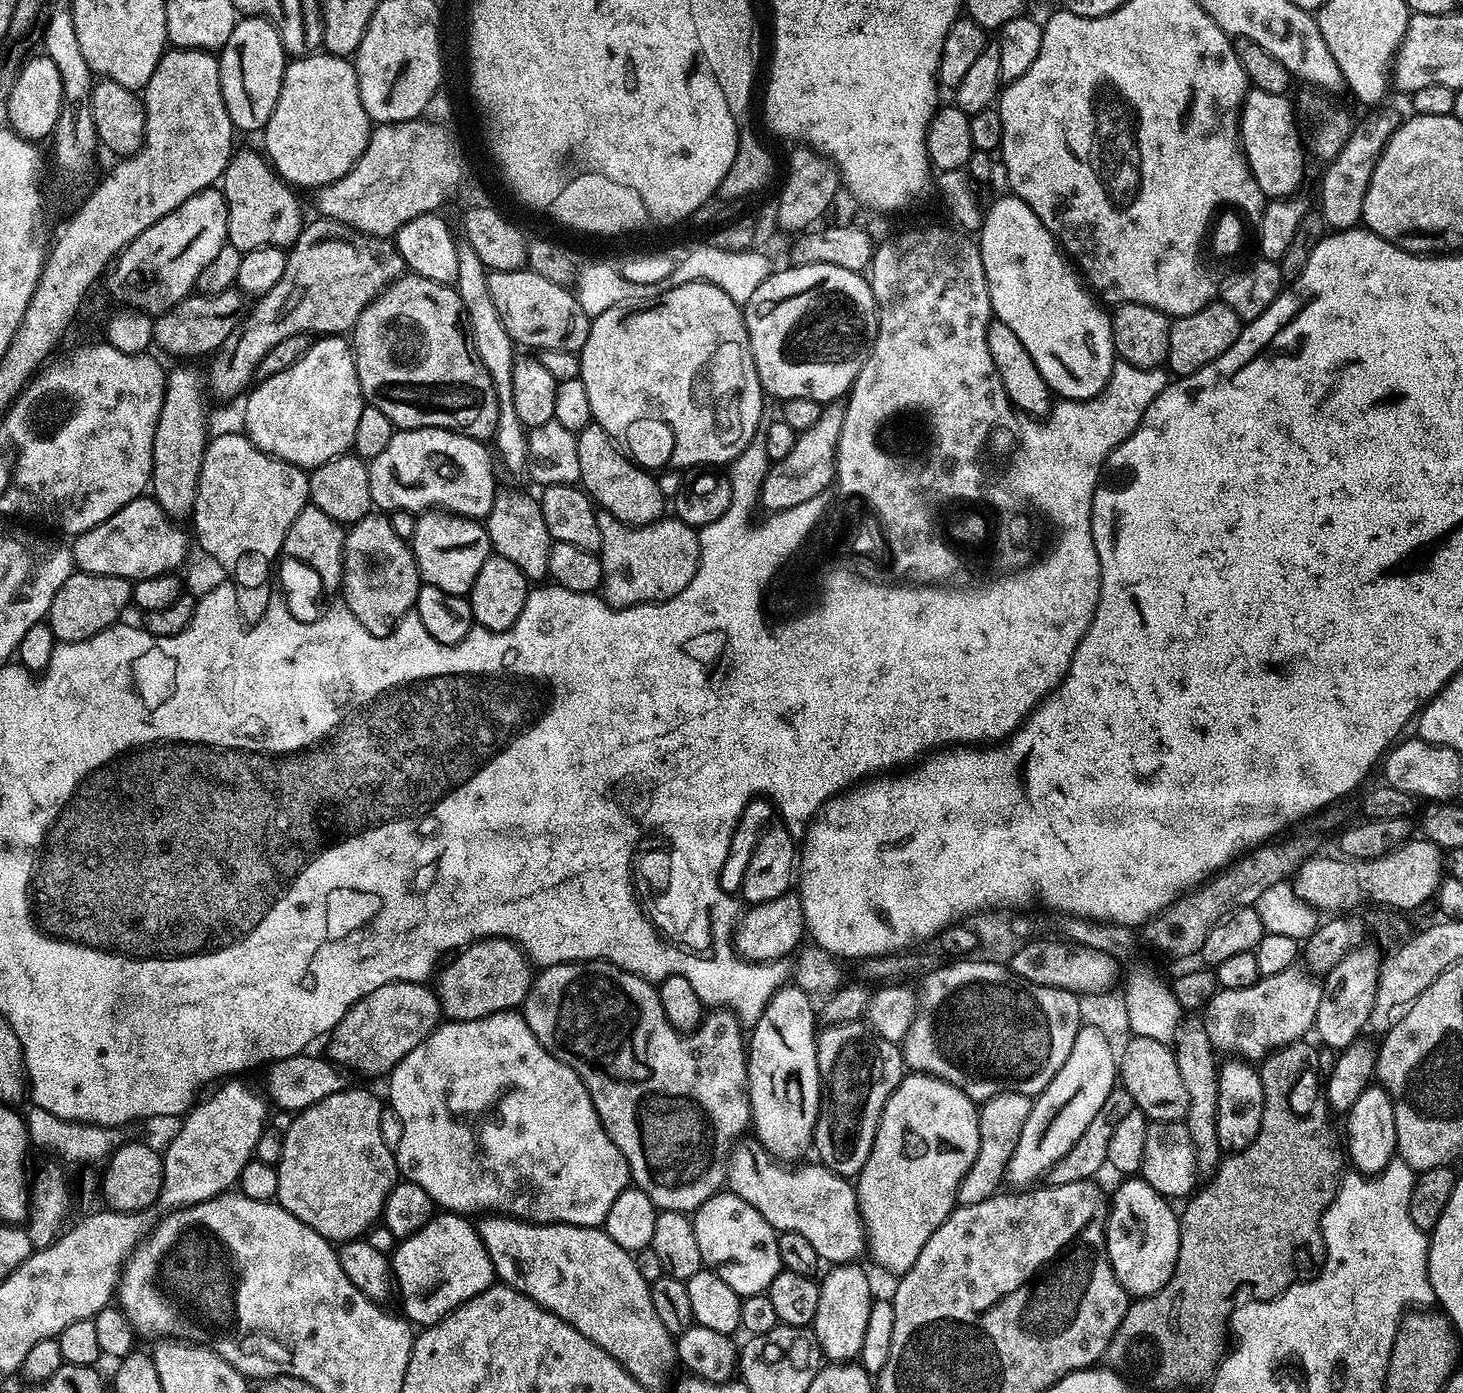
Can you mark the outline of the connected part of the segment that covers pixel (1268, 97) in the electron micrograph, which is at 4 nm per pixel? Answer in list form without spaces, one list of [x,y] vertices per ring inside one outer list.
[[[1252,88],[1240,110],[1240,143],[1244,146],[1244,157],[1268,198],[1291,197],[1299,193],[1296,191],[1304,180],[1304,144],[1296,129],[1298,112],[1288,99],[1287,95],[1266,94]]]

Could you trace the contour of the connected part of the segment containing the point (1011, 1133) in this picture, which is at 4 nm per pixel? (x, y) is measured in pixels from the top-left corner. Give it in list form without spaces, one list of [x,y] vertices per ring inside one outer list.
[[[1003,1092],[994,1098],[983,1101],[979,1105],[980,1121],[978,1122],[978,1154],[964,1175],[956,1198],[960,1204],[986,1202],[986,1198],[997,1195],[1001,1191],[1008,1175],[1008,1163],[1014,1158],[1014,1146],[1018,1146],[1018,1138],[1022,1138],[1022,1126],[1026,1126],[1026,1118],[1030,1118],[1033,1097],[1026,1094]]]

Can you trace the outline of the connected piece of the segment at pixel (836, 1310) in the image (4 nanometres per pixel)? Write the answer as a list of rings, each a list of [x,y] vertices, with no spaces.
[[[859,1263],[837,1264],[829,1267],[824,1280],[819,1281],[818,1314],[814,1314],[811,1329],[816,1334],[820,1351],[829,1361],[852,1362],[862,1350],[862,1338],[866,1332],[866,1321],[874,1303],[872,1284]]]

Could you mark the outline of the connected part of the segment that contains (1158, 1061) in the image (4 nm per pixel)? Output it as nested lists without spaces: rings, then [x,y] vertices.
[[[1132,1036],[1118,1052],[1118,1080],[1130,1094],[1133,1105],[1139,1108],[1149,1121],[1183,1121],[1190,1101],[1187,1098],[1185,1084],[1178,1074],[1176,1053],[1171,1047],[1154,1038]]]

